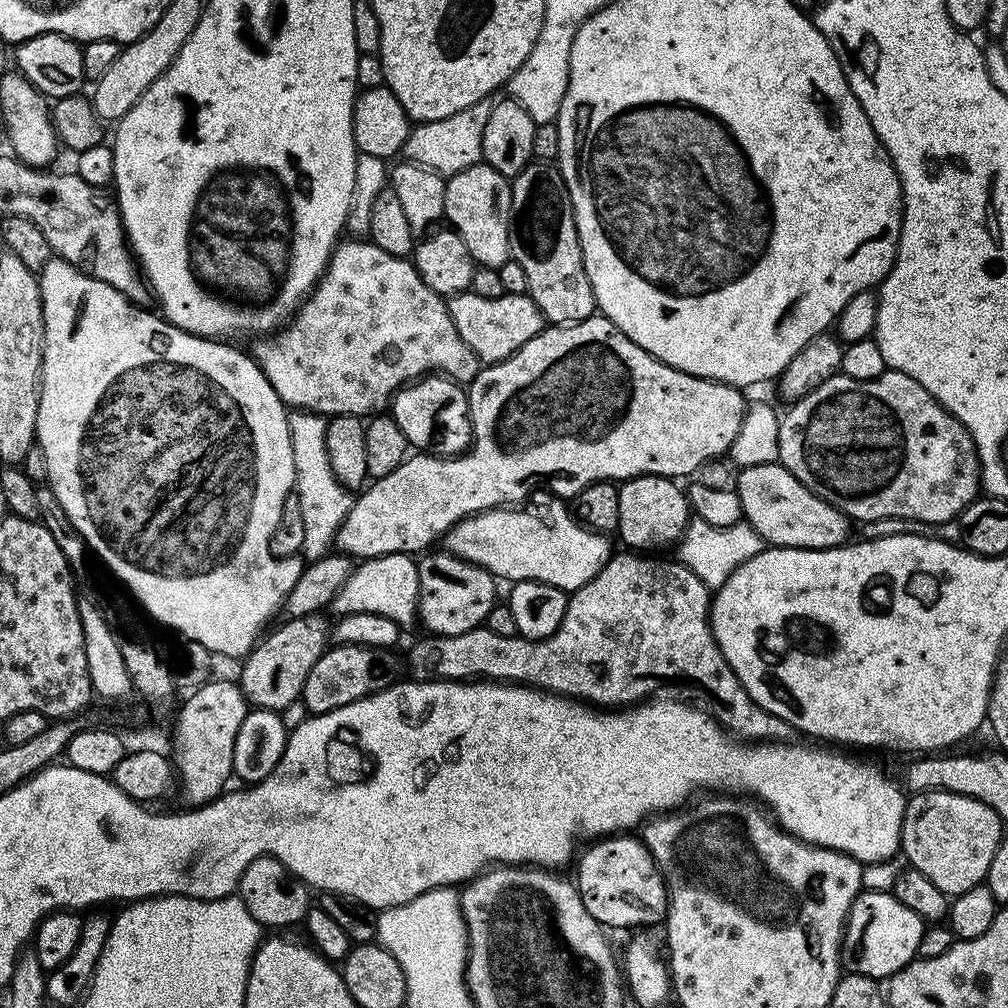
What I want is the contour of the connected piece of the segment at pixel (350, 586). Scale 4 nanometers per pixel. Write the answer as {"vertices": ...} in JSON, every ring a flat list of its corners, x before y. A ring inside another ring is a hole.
{"vertices":[[407,552,398,554,386,554,374,556,357,563,349,574,348,580,342,586,342,590,332,599,331,611,336,611,337,617,349,616,350,614,382,614,382,618,390,618,400,629,408,630,418,624,419,610,419,570,417,561]]}

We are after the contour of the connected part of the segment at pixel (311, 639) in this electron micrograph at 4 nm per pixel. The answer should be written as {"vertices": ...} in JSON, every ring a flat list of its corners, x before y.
{"vertices":[[317,614,315,616,294,616,285,619,285,624,278,625,272,633,269,631,257,643,256,647,247,656,243,657,241,664,244,665,240,668,238,685,244,693,247,703,252,708,268,708,271,712,283,713,284,708,290,706,290,702,303,697,306,678,310,675,310,669,313,668,314,662,318,662,318,658,330,644,330,624,329,621,324,621,324,618,323,615]]}

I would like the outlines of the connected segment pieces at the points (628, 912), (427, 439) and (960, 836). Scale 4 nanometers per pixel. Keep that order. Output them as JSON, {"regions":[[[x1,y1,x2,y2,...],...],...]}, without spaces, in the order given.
{"regions":[[[617,834,597,839,587,845,589,848,585,852,583,849,579,853,574,864,574,883,590,918,608,930,640,930,643,924,656,924,659,920,661,923,668,915,668,885,664,883,664,875,643,839,636,837,635,840,634,837,632,834]],[[429,374,405,384,390,401,390,415,398,422,402,434,406,434,409,445,421,453,451,458,467,452,472,446,472,411,468,408,467,391,443,374]],[[942,790,914,792,904,805,900,847,909,865,951,898,985,883,987,871,1005,835,1003,827,1000,815,990,810,986,802,978,802,978,798]]]}

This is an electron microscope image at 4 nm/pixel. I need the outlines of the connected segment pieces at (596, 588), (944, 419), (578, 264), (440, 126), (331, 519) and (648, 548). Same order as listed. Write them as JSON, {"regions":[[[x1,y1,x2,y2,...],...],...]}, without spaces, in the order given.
{"regions":[[[632,550,622,552,624,553,621,556,620,553,613,555,612,559,606,562,603,570,594,578,590,578,590,582,586,582,586,586,582,586,577,592,569,595,566,614,562,618,562,626,558,626,558,630,554,630,554,634,550,634,544,640,527,640,525,636,519,634,510,638,502,638,502,634,494,634,494,630,490,630,487,626,476,627,464,634,454,634,453,636,428,634,424,636,425,640,418,641,408,652,408,664,412,667,411,675,417,680,471,680,473,678,483,678,485,680,526,684,530,688,542,688,546,692,554,692,557,696,570,696,593,706,599,706,604,710,619,710,625,706,641,703,655,697,659,693,656,691,663,684,677,684,680,687,679,699,691,702,695,707,703,708,705,712,709,712,717,722,728,729,729,733,735,734,748,742,787,741,791,737,788,735,793,735,794,729,782,718,762,710,762,706,758,706,758,702,754,702,754,698,750,698,750,694,746,694,742,682,738,682,734,670,730,670,722,650,718,650,718,642,712,633,710,619,712,596,709,588,702,582,702,578,698,578,698,574,694,574,694,570,690,570,676,558,672,558,672,560,651,560,652,556,648,554,637,554]],[[885,370,880,377,870,381,856,381,852,377,837,374,822,382,822,386,818,386,801,400,795,401,789,408,792,409,779,421,779,463,783,464,786,470,790,470,790,474,794,474,798,482,802,482,802,486,830,502,830,506,834,506,842,515,847,516,849,521,888,520,893,516,896,520,917,520,920,524,944,524,947,520,955,521,960,513,981,495,980,459,972,436,922,385,914,382,914,378,906,374]],[[533,162,525,166,511,181,512,213,510,214,511,259,522,266,528,283,527,294,537,304,543,319,549,325,577,324,590,318,597,311,594,290,586,274,582,258,582,246,576,229,576,219,572,213,572,199,559,167,552,162]],[[491,99,479,100,474,102,474,106,466,106,466,110,458,110,458,114,450,114,450,118,417,123,404,143,403,159,424,168,433,168,445,178,458,170,466,170,466,166,481,163,482,130,486,130,486,118,490,118,492,105]],[[296,410,289,415,288,425,290,442,294,446,294,492,297,497,300,495,300,524,304,527,304,537,301,538,300,544,304,547,303,555,309,561,318,560,329,555,336,539,336,532,352,508,354,496,338,482,330,466,330,454,326,454,328,420,316,412]],[[660,475,635,476,623,481,619,485,617,535,625,543,624,546,638,552,652,552,658,546,677,543,684,535,684,531,691,519,692,511,685,491,675,485,671,477]]]}

